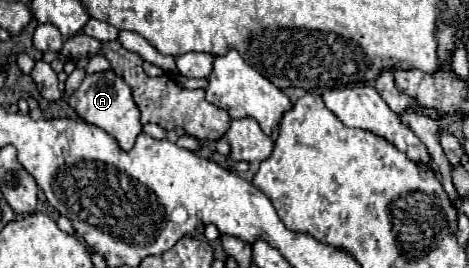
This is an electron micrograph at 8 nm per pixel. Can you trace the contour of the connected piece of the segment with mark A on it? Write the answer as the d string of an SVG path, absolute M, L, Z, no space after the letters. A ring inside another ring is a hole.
M112 70L88 74L82 80L80 88L72 96L68 96L66 100L80 114L80 118L84 118L88 124L94 124L94 126L106 130L110 136L114 136L122 150L130 150L134 146L136 136L142 132L140 110L138 110L138 106L136 106L136 102L132 98L132 90Z

